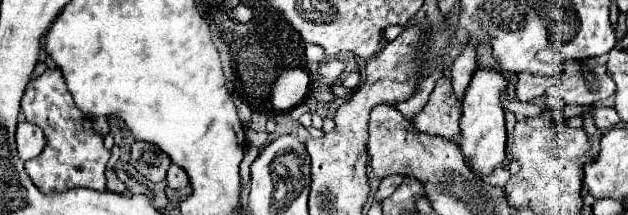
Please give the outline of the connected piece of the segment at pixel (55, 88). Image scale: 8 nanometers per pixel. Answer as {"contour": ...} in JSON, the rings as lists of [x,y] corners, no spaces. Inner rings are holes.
{"contour":[[[58,69],[44,71],[26,87],[26,93],[22,97],[22,113],[30,123],[38,125],[46,137],[44,151],[24,163],[24,169],[32,183],[36,183],[44,193],[72,187],[88,187],[96,191],[106,189],[104,169],[110,159],[110,151],[104,147],[102,137],[94,133],[90,117],[76,107],[72,95],[64,87],[64,77]]]}

